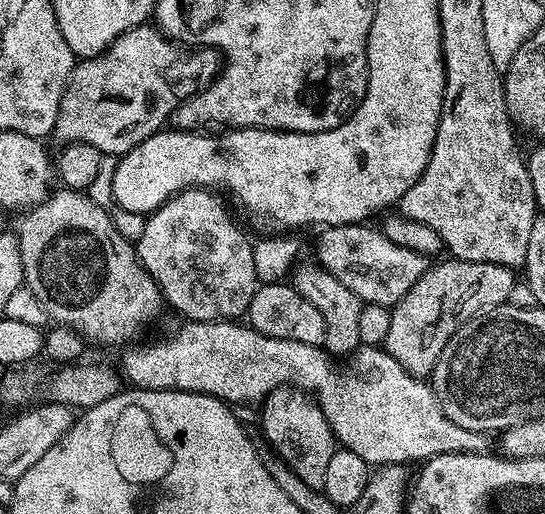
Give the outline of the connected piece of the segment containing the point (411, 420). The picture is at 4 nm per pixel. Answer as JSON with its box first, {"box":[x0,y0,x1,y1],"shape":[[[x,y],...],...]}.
{"box":[120,320,487,468],"shape":[[[182,320],[175,330],[170,330],[167,334],[162,334],[159,338],[154,338],[151,342],[139,341],[137,344],[130,344],[125,347],[126,350],[122,354],[122,366],[120,365],[121,377],[125,379],[131,387],[139,390],[187,390],[188,392],[196,392],[197,394],[211,394],[214,398],[220,398],[227,404],[235,404],[234,402],[255,402],[261,404],[266,401],[266,397],[273,390],[279,390],[282,386],[292,386],[295,390],[309,392],[318,407],[324,412],[324,416],[328,420],[328,424],[332,428],[335,439],[345,449],[356,452],[356,456],[360,456],[360,460],[364,460],[371,468],[381,468],[384,466],[401,466],[403,464],[421,464],[427,458],[435,458],[437,454],[477,454],[485,451],[487,435],[481,430],[469,430],[460,424],[452,424],[452,420],[448,420],[448,416],[444,416],[444,412],[440,408],[440,404],[436,400],[434,390],[431,388],[429,381],[412,376],[400,364],[400,360],[396,360],[382,346],[364,346],[361,345],[353,354],[349,355],[346,367],[341,370],[337,366],[335,359],[321,346],[313,346],[312,344],[300,344],[300,340],[280,340],[276,336],[264,336],[264,332],[256,332],[254,327],[249,324],[243,324],[238,320],[229,322],[195,322],[193,320]]]}

